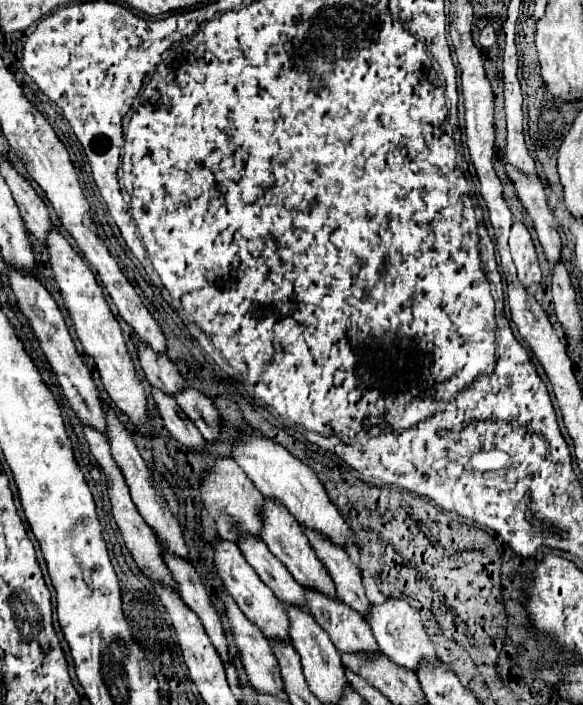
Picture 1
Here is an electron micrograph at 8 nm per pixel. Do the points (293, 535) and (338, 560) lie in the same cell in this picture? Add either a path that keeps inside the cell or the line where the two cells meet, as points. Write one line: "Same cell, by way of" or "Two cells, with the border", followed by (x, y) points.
Two cells, with the border (306, 531), (316, 555), (326, 566), (328, 573), (330, 573), (334, 580), (337, 598)

